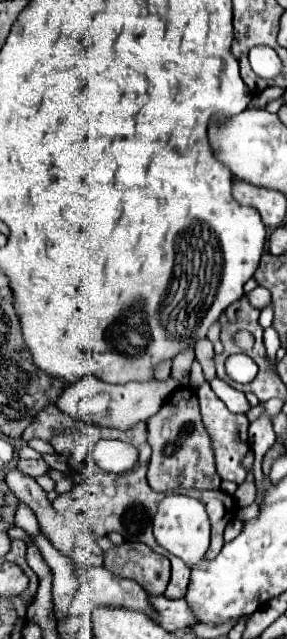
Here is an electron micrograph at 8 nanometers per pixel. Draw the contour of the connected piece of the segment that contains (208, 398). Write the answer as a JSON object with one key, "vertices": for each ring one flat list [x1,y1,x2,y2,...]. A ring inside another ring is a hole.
{"vertices":[[203,383,201,387,197,387,197,399,201,405,201,415,203,415,203,425,211,437,211,445,213,445,213,455,215,455,215,467,217,473,221,475,221,479,229,479,235,483,243,483,245,481,245,469,241,467,241,457,247,453,249,449,249,441,247,441,247,427,249,421,245,415,235,415,231,413,223,401,213,393,209,383],[241,427,243,427,243,437,241,437]]}

